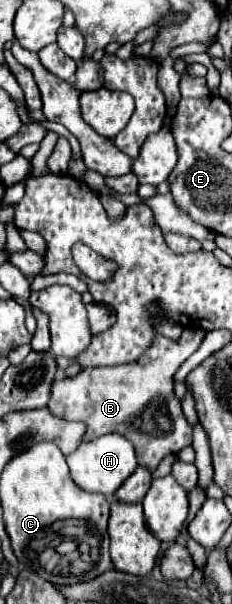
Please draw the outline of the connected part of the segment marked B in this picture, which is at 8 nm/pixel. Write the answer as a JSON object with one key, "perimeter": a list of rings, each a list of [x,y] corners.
{"perimeter":[[[185,328],[179,342],[165,336],[155,338],[151,350],[147,350],[139,362],[85,368],[73,378],[55,380],[47,408],[59,418],[85,422],[87,432],[83,440],[93,440],[107,432],[119,432],[133,442],[139,466],[155,470],[165,456],[179,454],[181,448],[191,446],[193,432],[183,416],[181,400],[173,392],[173,374],[201,346],[203,338],[205,330]]]}

